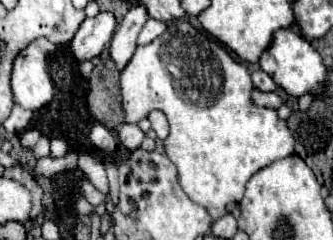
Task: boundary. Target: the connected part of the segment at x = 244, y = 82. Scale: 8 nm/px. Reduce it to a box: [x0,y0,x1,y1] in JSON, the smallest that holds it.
[121,19,295,221]

